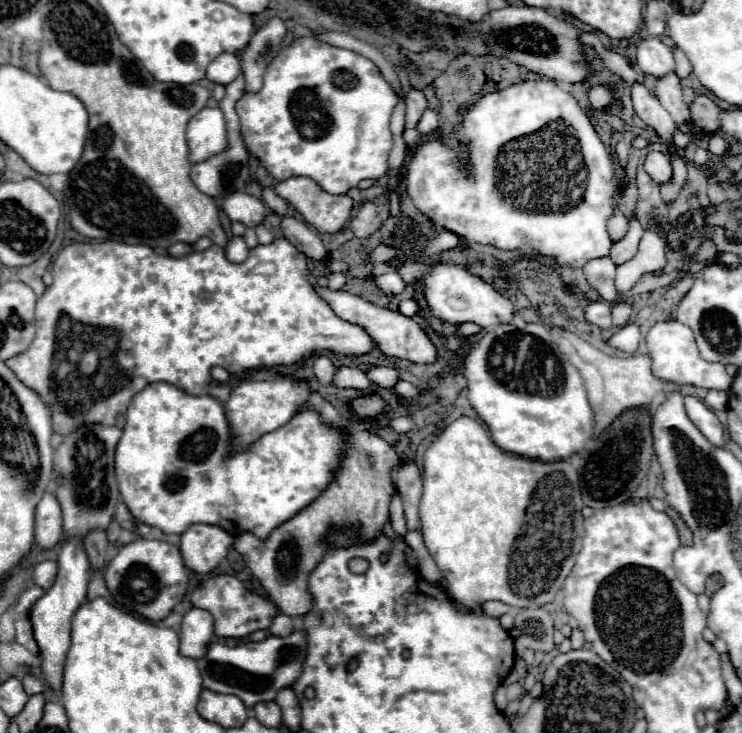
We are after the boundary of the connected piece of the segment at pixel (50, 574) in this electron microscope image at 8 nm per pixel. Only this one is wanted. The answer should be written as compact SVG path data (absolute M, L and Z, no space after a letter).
M50 560L38 564L38 566L34 568L34 576L32 576L32 578L34 578L34 582L38 582L40 588L48 590L48 586L52 586L52 582L54 582L54 578L56 578L56 564L50 562Z

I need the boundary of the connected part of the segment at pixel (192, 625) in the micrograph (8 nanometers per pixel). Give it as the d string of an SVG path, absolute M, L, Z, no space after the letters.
M190 608L182 618L180 628L180 654L188 658L204 658L208 644L214 636L214 618L208 610Z

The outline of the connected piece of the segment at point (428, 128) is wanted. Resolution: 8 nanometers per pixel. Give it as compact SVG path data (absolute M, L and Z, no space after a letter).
M426 110L420 124L418 124L418 130L424 136L432 136L438 130L438 112L436 110Z

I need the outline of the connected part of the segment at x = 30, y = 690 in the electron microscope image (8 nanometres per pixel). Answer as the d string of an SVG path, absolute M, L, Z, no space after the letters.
M28 674L28 676L24 676L22 678L22 684L24 684L24 690L26 690L26 694L38 694L38 692L42 692L44 690L44 684L42 684L42 680L40 678L36 678L34 674Z

